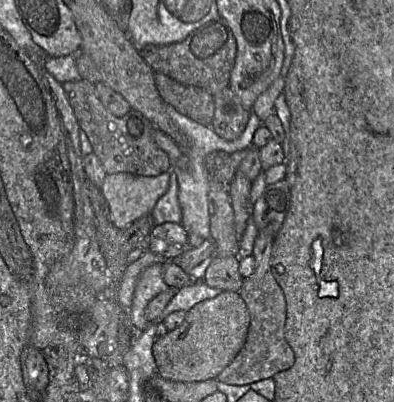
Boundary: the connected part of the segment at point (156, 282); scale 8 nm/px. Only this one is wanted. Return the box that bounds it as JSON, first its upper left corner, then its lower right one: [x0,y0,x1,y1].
[129,263,170,332]

